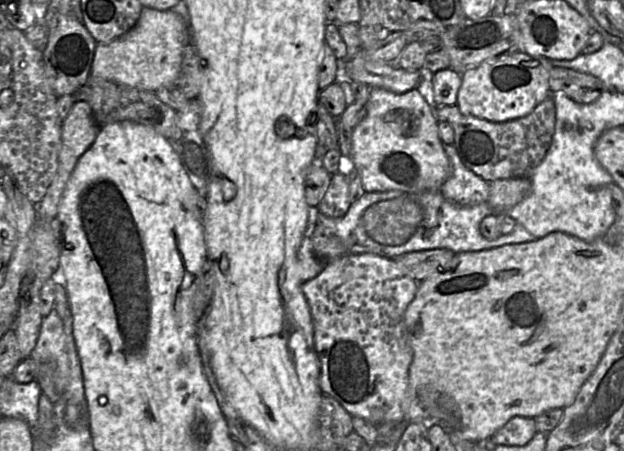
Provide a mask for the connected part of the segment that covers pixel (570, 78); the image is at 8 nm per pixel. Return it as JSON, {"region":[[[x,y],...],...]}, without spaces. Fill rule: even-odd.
{"region":[[[554,67],[550,72],[549,89],[551,94],[563,91],[576,103],[589,104],[597,100],[606,87],[593,75]]]}

